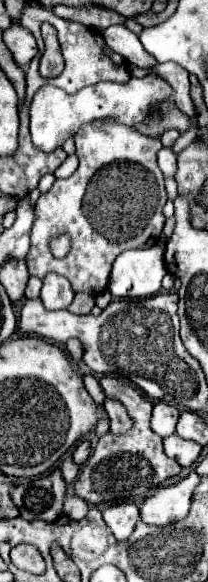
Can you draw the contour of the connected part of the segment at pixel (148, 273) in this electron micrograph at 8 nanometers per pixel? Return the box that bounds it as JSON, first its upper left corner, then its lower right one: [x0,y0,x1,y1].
[108,242,166,298]

